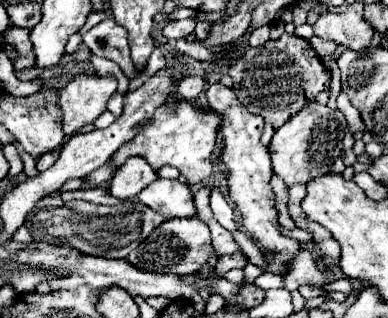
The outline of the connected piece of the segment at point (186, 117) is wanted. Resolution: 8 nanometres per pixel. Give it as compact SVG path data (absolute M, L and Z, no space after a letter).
M176 101L176 113L170 111L168 105L162 105L156 109L156 113L152 115L150 123L144 125L142 131L136 133L136 137L128 143L124 143L114 155L112 155L112 163L114 167L122 167L126 159L130 157L144 157L148 161L148 165L158 171L164 165L172 165L176 167L182 175L188 177L188 183L200 183L202 179L212 175L212 151L214 151L214 143L216 143L216 133L218 133L218 125L220 125L220 115L214 111L200 111L196 107L192 107L190 103L182 103Z

